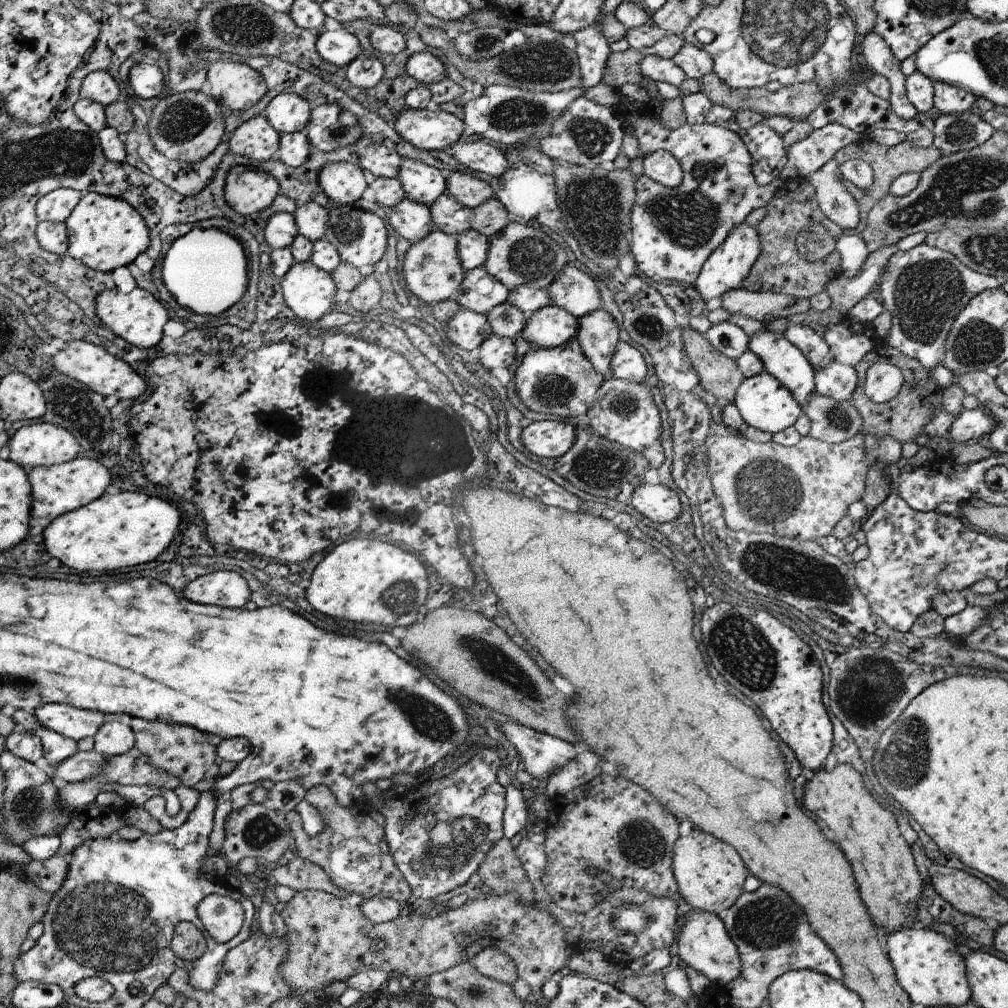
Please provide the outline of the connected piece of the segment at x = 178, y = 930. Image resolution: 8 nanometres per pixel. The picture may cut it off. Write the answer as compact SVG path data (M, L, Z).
M180 921L174 925L174 940L171 946L175 955L185 961L196 961L207 952L209 937L195 923Z

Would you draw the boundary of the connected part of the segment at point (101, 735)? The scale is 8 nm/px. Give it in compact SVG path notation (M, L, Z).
M106 720L99 732L93 736L95 738L93 750L108 758L127 753L134 747L134 733L118 720L112 722Z

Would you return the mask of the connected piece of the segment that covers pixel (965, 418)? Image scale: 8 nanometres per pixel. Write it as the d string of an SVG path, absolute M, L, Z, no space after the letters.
M982 407L973 410L963 409L952 423L949 430L950 440L968 443L968 440L978 440L987 432L995 428L995 419L991 414L985 414Z

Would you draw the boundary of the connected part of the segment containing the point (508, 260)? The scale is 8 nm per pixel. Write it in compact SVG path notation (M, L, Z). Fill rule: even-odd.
M511 221L490 238L489 254L484 268L511 291L523 284L546 290L556 274L568 264L566 252L539 228Z

